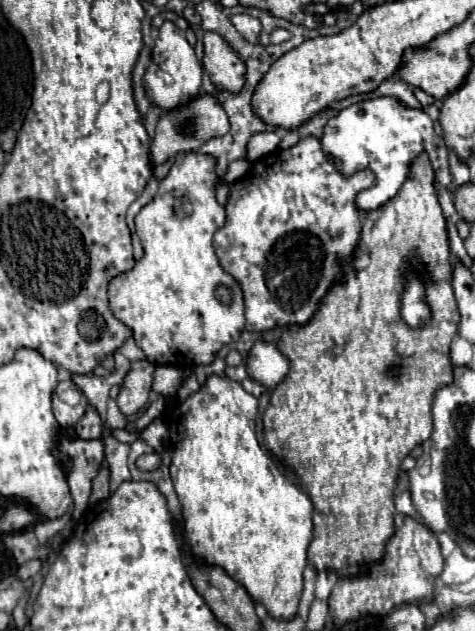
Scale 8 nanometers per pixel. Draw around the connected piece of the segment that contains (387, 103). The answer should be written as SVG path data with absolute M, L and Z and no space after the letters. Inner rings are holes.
M394 96L364 100L340 110L338 116L328 120L320 142L324 152L344 176L352 176L366 168L374 172L376 182L356 196L356 204L364 212L374 210L394 198L408 176L410 162L420 152L428 152L430 156L430 162L436 170L438 192L444 188L452 188L452 176L448 170L448 148L444 140L434 134L430 116L422 108L402 106L402 102Z

